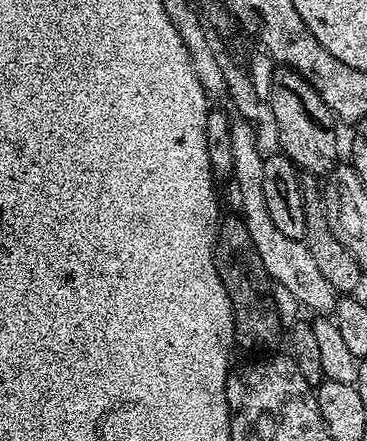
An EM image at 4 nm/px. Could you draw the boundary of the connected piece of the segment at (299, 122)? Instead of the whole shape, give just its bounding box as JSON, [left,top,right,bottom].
[266,67,337,177]

